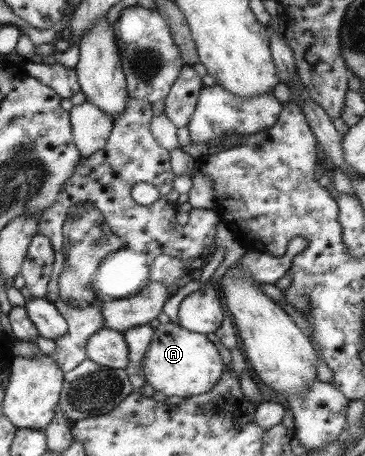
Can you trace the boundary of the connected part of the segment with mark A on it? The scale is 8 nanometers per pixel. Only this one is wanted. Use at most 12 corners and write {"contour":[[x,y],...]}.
{"contour":[[158,324],[144,383],[173,401],[206,393],[223,370],[204,335]]}

